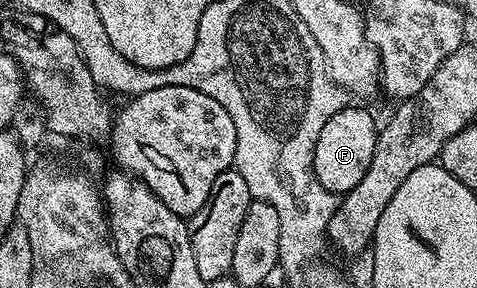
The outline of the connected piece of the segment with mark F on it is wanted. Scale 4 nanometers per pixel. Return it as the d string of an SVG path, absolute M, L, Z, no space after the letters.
M344 107L337 111L321 127L321 135L315 137L315 150L311 163L311 171L317 175L321 187L325 191L342 195L353 191L357 183L361 183L361 175L369 171L369 162L373 160L373 147L377 136L377 124L363 109Z

